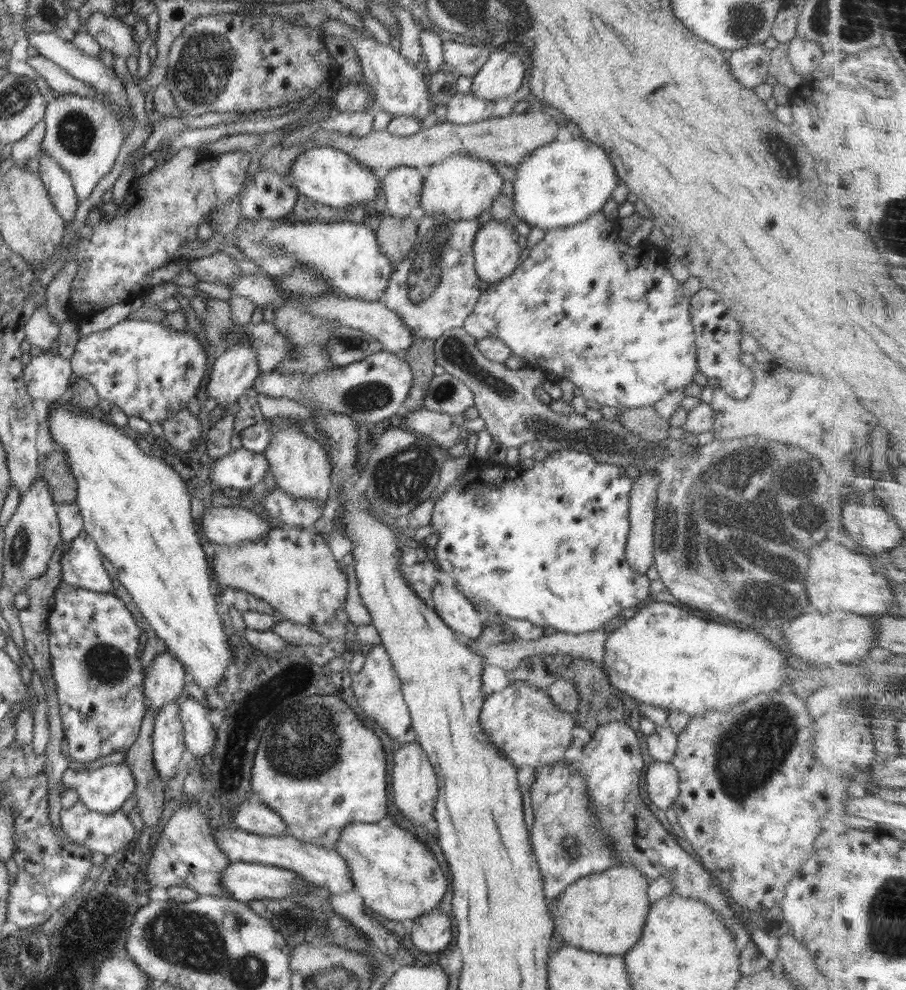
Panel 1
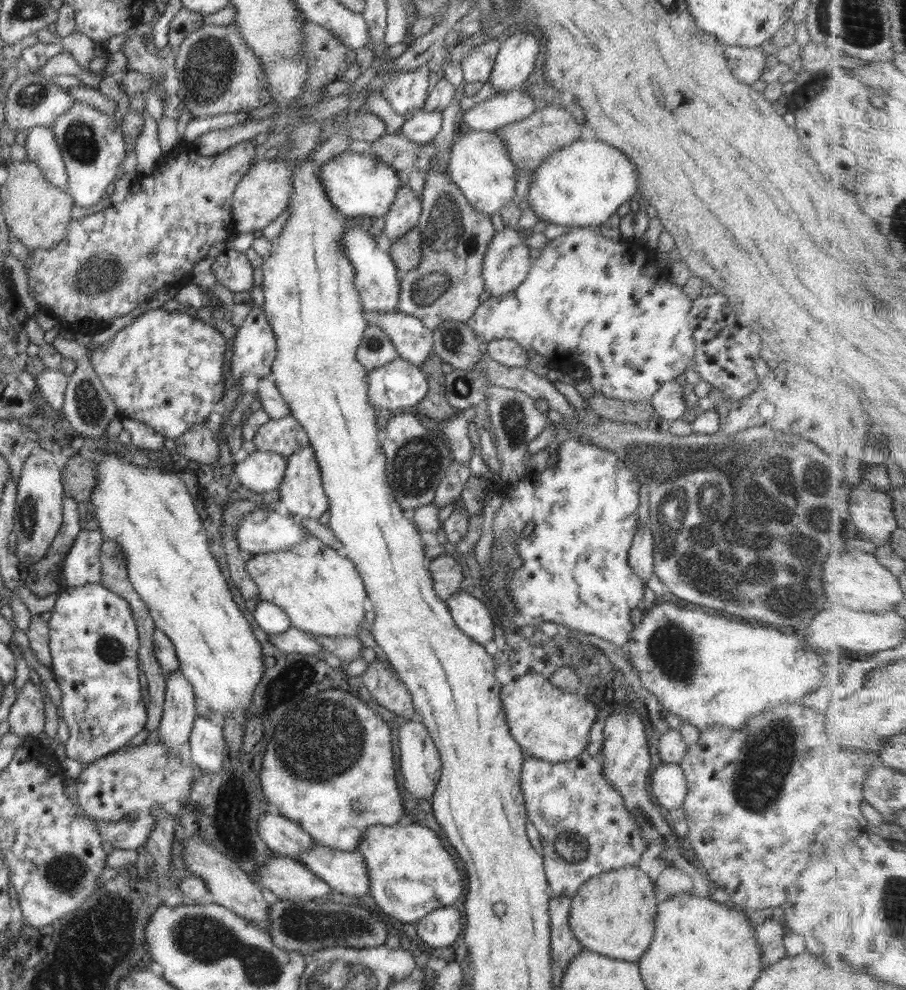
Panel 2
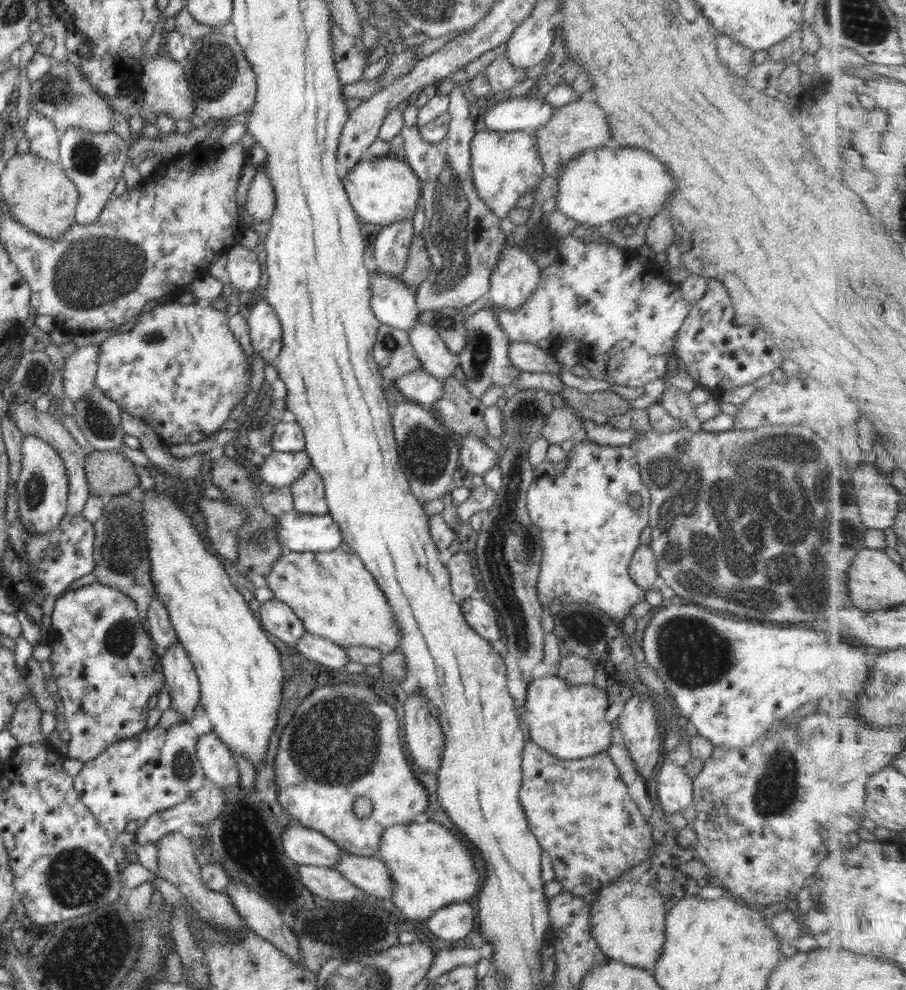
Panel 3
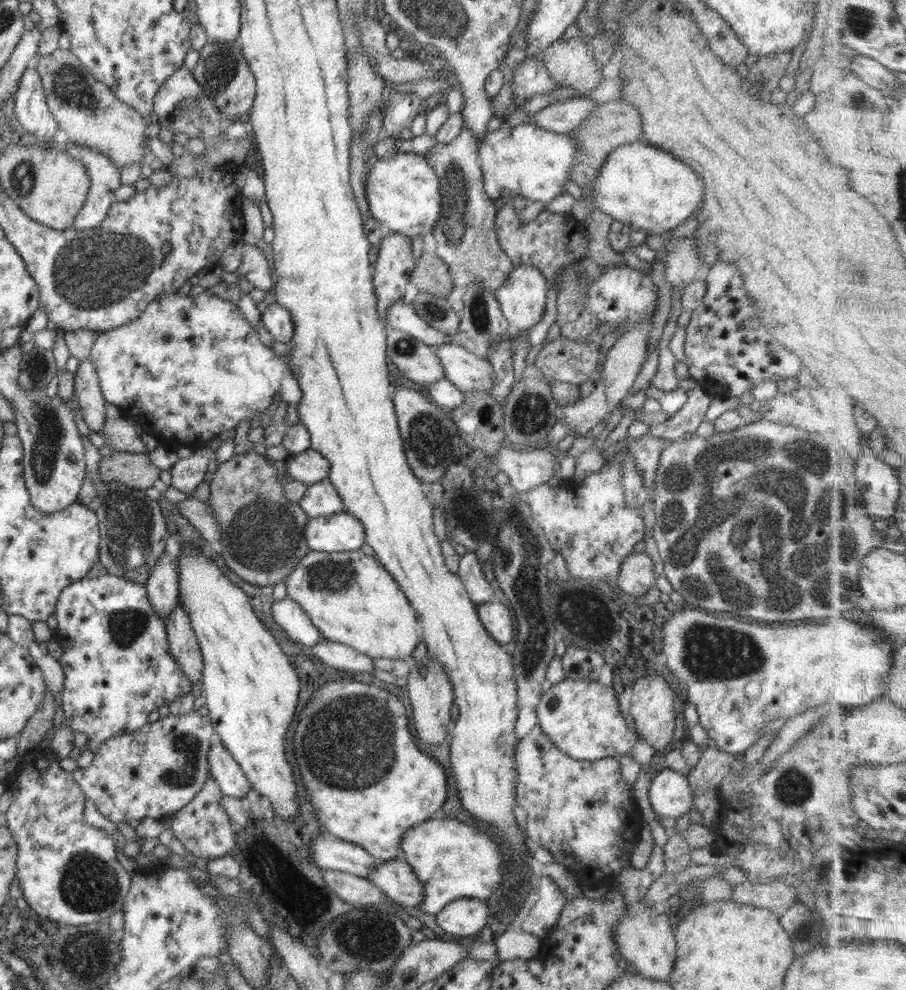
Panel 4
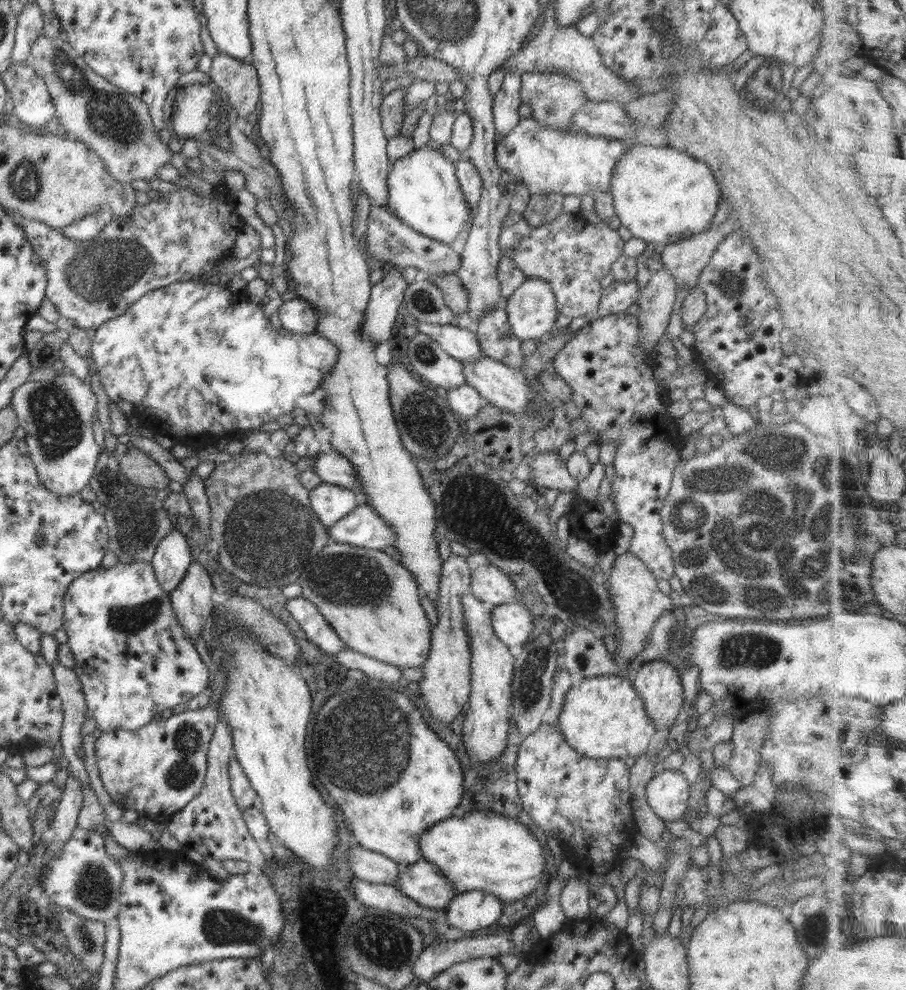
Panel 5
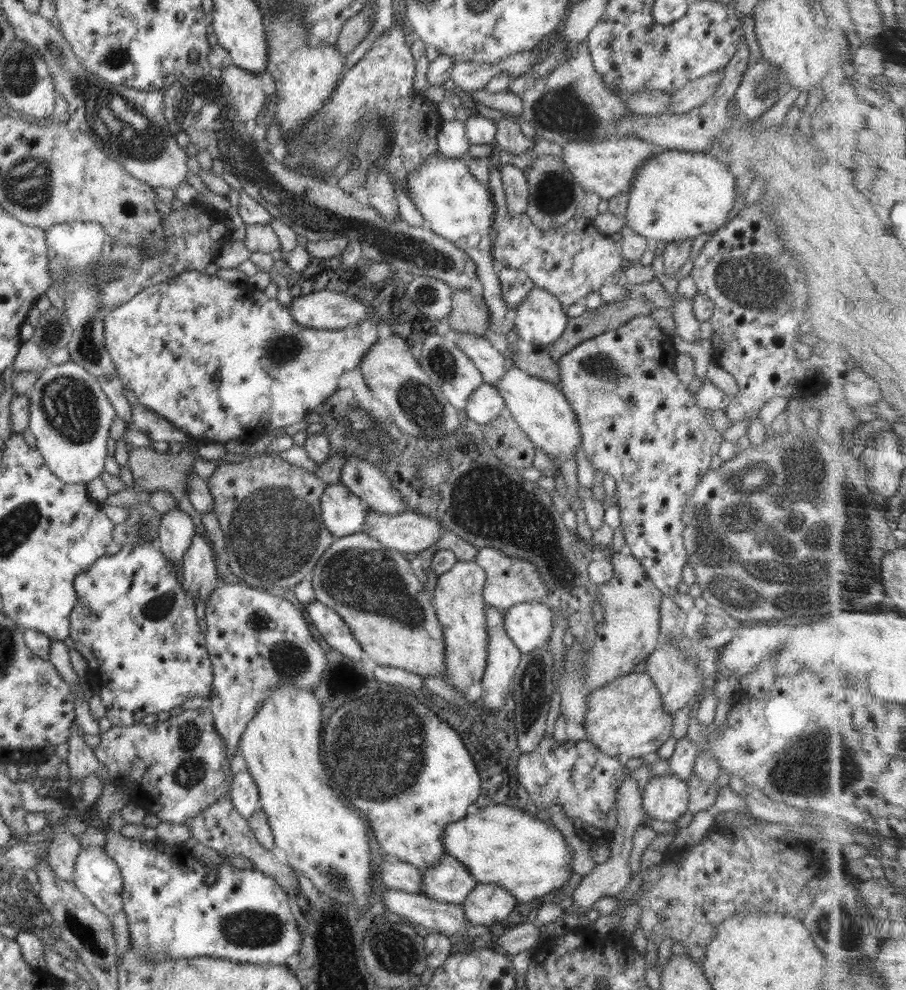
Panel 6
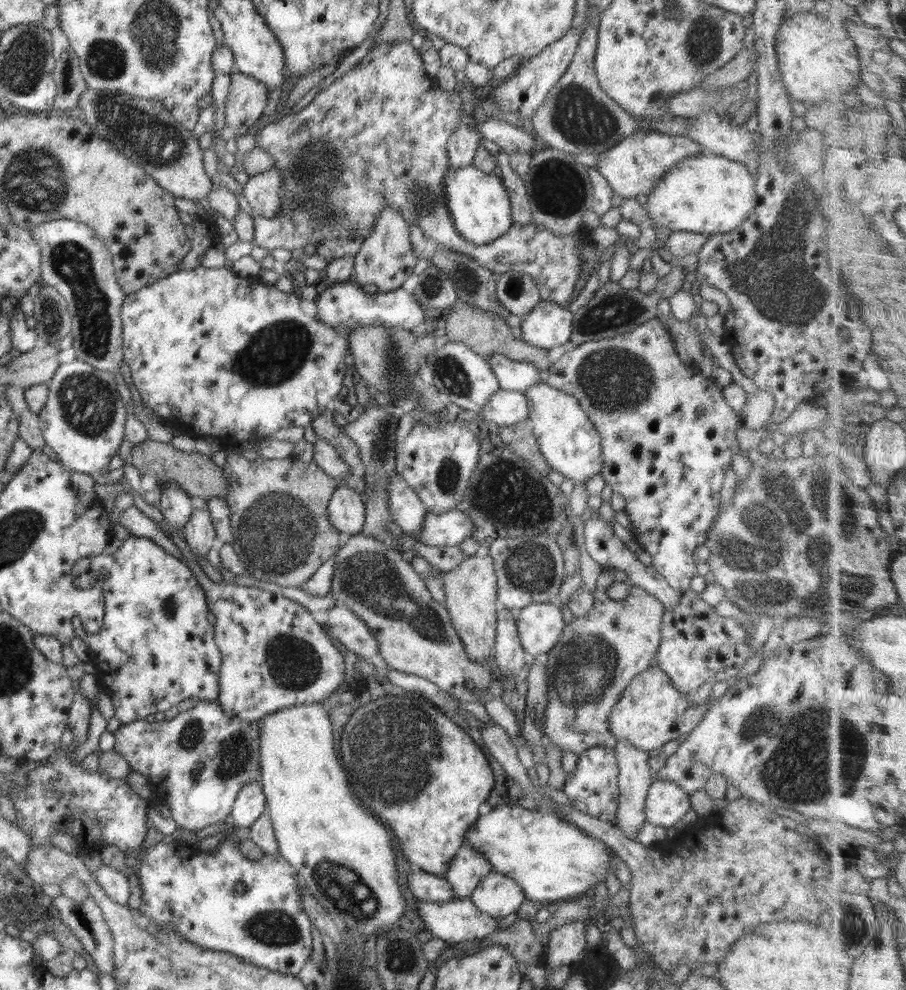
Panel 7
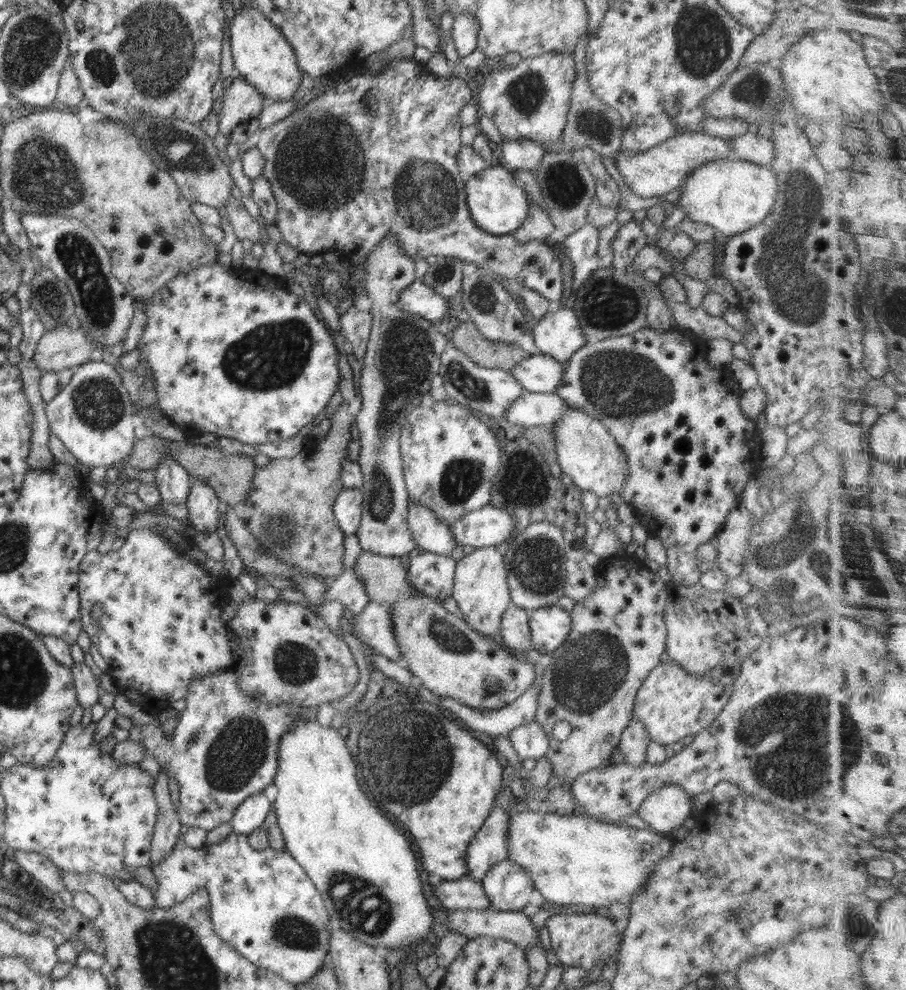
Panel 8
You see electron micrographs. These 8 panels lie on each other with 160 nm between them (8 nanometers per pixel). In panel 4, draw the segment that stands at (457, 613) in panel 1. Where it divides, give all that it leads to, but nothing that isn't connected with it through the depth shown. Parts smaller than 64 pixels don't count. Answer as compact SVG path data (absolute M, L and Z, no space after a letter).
M494 601L479 603L477 613L482 626L500 644L506 644L514 638L512 632L516 632L517 624L510 614L510 609L506 608L504 604L494 603Z

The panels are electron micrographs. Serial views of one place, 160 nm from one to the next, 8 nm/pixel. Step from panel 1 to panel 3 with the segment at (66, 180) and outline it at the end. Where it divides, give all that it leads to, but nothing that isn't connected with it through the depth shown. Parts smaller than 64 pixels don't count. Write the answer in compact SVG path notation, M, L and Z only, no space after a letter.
M31 108L21 134L30 142L30 153L47 160L47 162L59 162L61 133L49 118Z

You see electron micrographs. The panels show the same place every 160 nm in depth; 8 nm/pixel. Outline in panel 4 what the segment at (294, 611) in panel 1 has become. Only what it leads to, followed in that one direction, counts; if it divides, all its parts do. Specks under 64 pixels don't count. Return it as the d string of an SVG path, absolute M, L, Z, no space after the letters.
M360 549L307 552L283 583L287 597L304 609L324 639L351 646L374 659L400 660L411 658L421 641L415 608L381 562Z

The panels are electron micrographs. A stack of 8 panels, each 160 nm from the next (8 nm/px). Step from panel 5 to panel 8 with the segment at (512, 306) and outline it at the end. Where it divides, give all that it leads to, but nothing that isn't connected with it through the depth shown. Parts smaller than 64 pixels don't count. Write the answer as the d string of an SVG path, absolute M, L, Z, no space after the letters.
M562 306L557 312L547 312L530 329L541 354L566 362L586 344L577 316L572 309Z

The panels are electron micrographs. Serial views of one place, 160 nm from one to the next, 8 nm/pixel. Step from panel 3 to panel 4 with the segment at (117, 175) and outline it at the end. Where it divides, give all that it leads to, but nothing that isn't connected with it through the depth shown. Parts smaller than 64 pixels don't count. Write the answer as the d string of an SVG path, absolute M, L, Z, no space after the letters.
M72 147L65 152L73 160L84 164L91 182L85 203L75 216L72 228L88 230L99 227L115 202L114 193L122 185L119 168L105 154L88 147Z

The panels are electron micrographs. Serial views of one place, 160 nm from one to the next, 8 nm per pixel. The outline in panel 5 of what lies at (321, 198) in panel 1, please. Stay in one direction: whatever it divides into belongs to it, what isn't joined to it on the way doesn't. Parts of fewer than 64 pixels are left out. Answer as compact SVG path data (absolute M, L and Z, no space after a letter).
M427 146L407 153L390 165L387 202L394 214L428 238L451 245L472 218L456 176L455 163Z

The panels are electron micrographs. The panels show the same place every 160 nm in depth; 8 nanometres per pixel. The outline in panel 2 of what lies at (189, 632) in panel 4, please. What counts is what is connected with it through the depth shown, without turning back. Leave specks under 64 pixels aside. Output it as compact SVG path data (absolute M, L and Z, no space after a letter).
M180 670L166 674L165 701L157 734L165 747L175 754L189 741L193 722L198 717L193 686Z

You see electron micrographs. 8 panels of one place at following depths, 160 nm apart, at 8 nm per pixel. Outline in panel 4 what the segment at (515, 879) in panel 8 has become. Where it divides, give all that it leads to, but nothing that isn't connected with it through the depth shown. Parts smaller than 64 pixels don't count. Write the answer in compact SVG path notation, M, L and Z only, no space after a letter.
M462 898L450 902L435 916L438 926L447 936L463 938L483 930L489 913L482 900Z

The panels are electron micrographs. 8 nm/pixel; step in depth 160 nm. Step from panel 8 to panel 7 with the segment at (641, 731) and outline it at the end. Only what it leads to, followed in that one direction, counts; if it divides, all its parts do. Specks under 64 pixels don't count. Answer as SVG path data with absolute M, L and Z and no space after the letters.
M620 742L613 746L617 758L619 803L616 811L617 827L624 833L626 838L635 840L637 832L645 823L647 816L645 815L645 805L647 800L647 792L650 785L656 780L654 772L649 765L648 751L640 750L629 742Z

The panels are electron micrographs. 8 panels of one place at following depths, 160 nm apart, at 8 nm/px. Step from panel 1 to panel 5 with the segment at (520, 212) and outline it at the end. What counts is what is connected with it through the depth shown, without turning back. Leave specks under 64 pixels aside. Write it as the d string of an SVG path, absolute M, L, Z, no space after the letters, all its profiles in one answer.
M634 143L616 163L612 175L615 214L633 237L658 246L707 229L721 202L720 185L705 162L670 146Z

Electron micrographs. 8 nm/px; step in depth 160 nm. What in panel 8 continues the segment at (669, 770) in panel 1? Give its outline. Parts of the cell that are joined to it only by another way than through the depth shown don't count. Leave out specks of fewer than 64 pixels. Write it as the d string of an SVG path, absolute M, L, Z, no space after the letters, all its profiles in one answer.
M666 785L649 794L637 810L638 816L658 833L669 835L691 814L689 794L679 786Z

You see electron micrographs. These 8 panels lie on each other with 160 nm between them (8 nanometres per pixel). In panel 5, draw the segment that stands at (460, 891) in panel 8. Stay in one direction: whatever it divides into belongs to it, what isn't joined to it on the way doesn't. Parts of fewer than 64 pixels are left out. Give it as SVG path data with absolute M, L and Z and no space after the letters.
M360 845L348 848L346 862L355 878L370 884L398 884L398 876L403 871L387 856Z

